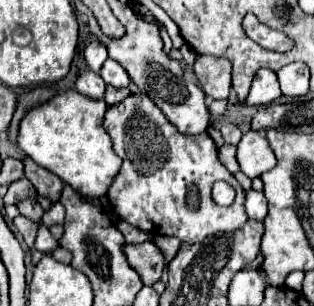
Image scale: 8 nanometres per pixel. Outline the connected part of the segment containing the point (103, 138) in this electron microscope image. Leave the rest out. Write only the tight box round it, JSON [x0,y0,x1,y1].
[18,70,122,198]

